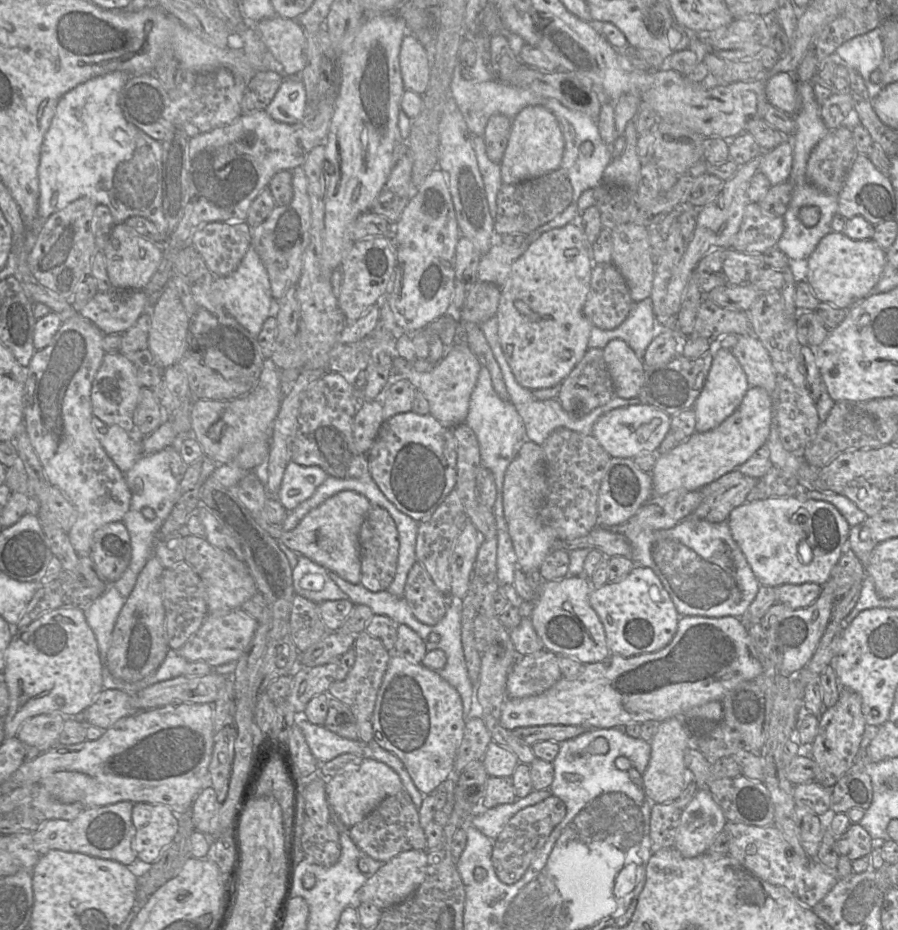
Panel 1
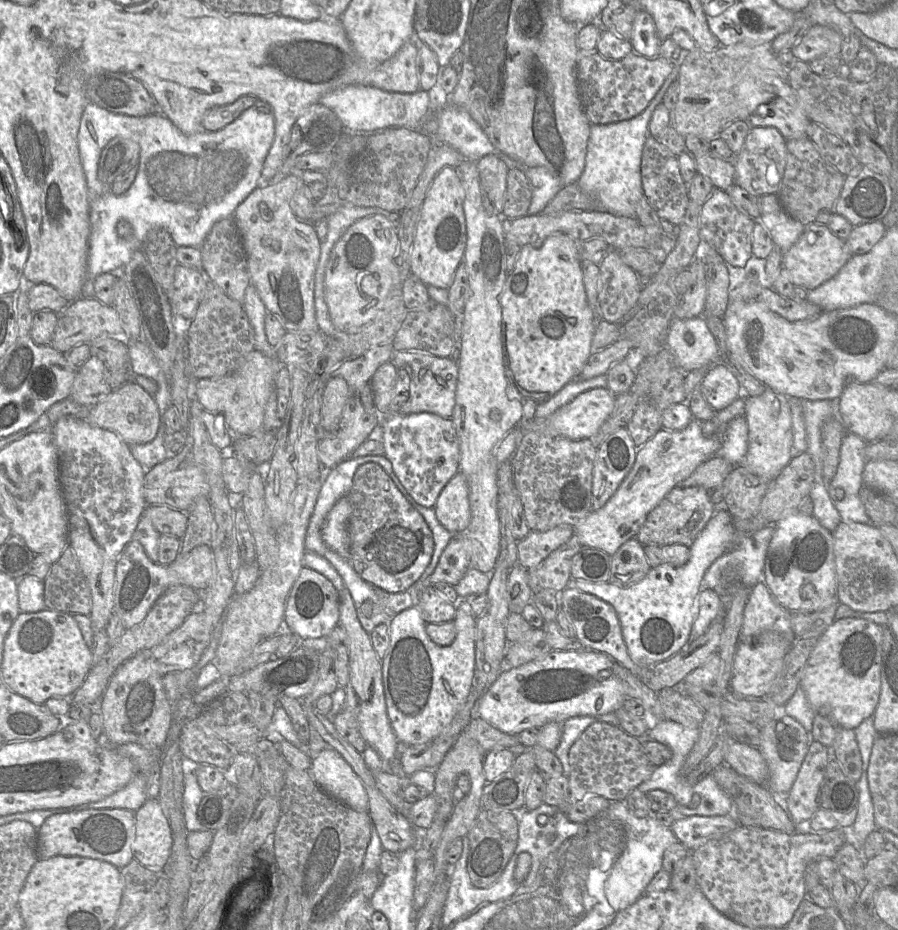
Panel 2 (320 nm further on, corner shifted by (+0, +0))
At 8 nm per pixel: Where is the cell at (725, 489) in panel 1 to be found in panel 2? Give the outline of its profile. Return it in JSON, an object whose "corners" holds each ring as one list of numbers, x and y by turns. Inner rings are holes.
{"corners":[[676,486,650,511,636,538,643,546,682,544,690,547,715,512,716,506,703,487]]}

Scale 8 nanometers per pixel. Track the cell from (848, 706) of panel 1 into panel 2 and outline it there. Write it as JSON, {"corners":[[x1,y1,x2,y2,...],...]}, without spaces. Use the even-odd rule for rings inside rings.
{"corners":[[815,740,810,741,797,777,788,794,783,797,783,807,795,825,809,822,820,808,818,795,826,765,831,757,829,747]]}

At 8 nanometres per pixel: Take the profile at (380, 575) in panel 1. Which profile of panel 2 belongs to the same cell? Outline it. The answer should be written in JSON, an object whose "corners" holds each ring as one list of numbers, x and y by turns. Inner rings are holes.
{"corners":[[377,463,358,467,347,495,351,505,348,521,350,562,355,572,366,582,388,593,402,593,419,580,431,561,434,550,432,531,423,516,407,501,392,479]]}

